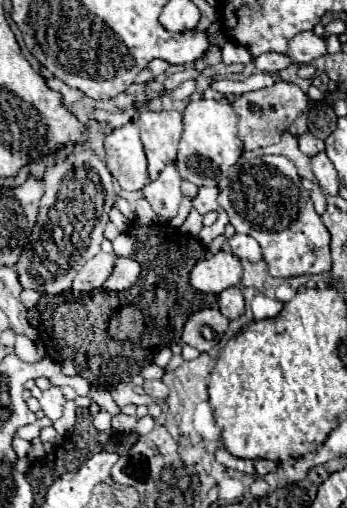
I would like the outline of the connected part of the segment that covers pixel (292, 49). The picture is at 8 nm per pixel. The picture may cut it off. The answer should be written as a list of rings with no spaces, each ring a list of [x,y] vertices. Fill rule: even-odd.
[[[300,32],[288,44],[288,56],[294,64],[306,64],[326,54],[326,42],[314,32]]]

